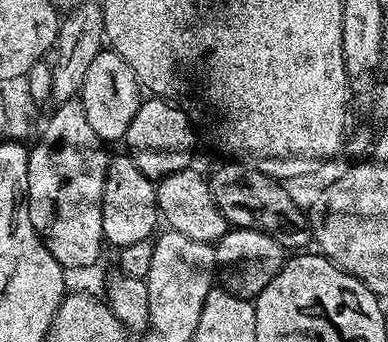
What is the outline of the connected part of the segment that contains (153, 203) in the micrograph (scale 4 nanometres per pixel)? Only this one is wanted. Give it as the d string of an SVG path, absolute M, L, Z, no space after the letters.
M126 153L112 157L107 163L103 203L101 204L101 228L104 239L115 248L148 241L156 233L155 225L160 225L157 204L156 183Z

